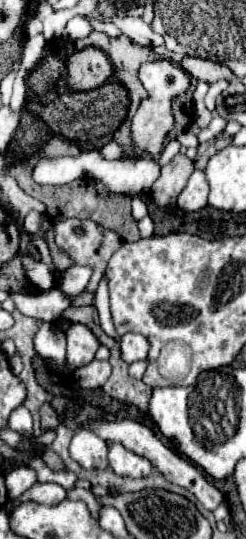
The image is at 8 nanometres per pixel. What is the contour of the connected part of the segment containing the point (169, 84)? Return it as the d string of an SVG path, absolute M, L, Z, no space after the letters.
M159 59L159 61L151 61L151 63L145 63L139 71L139 79L147 91L147 97L141 101L133 121L131 121L131 137L135 141L135 145L149 153L149 155L157 155L161 153L163 149L163 141L167 137L167 133L175 127L175 121L173 121L173 113L171 113L171 105L173 105L173 99L179 97L179 95L185 95L191 81L189 81L189 75L175 63L171 61L165 61L165 59Z

